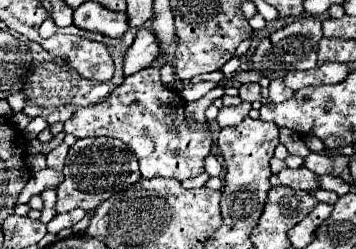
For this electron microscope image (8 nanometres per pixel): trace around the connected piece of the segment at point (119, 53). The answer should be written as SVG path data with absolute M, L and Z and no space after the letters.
M46 19L40 27L40 35L56 35L56 33L72 33L72 35L80 35L80 37L86 37L86 39L92 39L92 41L98 41L98 43L105 43L109 48L115 65L115 71L112 79L108 83L90 83L82 77L78 77L78 73L74 73L72 69L68 69L66 63L56 63L56 59L52 59L52 56L42 49L38 43L27 43L33 56L32 67L30 67L30 73L26 77L26 83L24 83L24 89L22 93L26 95L26 107L24 107L24 113L30 115L30 117L44 117L48 121L48 125L54 125L54 123L64 123L68 121L74 111L78 107L86 107L86 105L94 105L94 103L100 103L104 101L118 85L122 85L125 76L123 74L123 61L124 53L126 49L133 43L137 29L130 28L121 38L113 39L106 35L100 35L100 33L92 33L92 31L82 31L78 29L76 25L70 25L66 29L60 29L56 27L56 23L52 19Z

